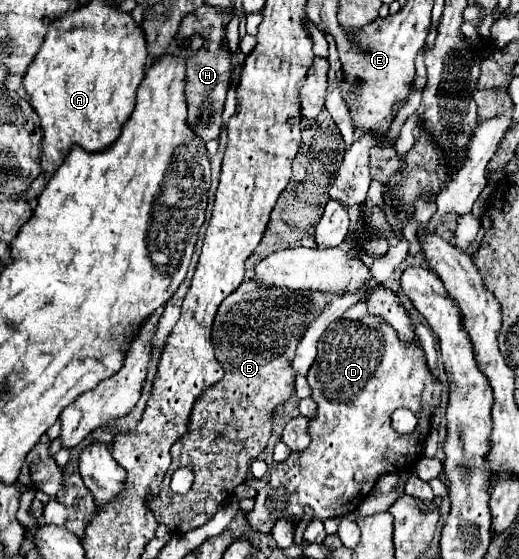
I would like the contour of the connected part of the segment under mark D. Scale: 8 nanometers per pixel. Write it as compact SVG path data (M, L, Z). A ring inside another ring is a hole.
M356 303L346 309L344 315L324 331L324 337L320 337L318 341L316 361L308 371L308 383L312 389L312 399L318 403L318 415L310 421L308 427L312 443L306 451L290 453L286 461L272 463L266 487L258 491L254 509L246 513L248 523L260 533L270 533L274 523L284 517L292 519L298 525L304 517L306 507L312 509L310 521L326 521L332 517L348 515L364 497L370 495L382 475L400 475L410 471L422 455L424 439L430 431L432 409L440 405L440 395L444 389L442 383L438 383L428 371L420 345L402 343L392 327L382 323L378 317L368 315L364 303ZM400 407L410 409L418 419L418 427L412 435L396 435L392 429L390 415Z

